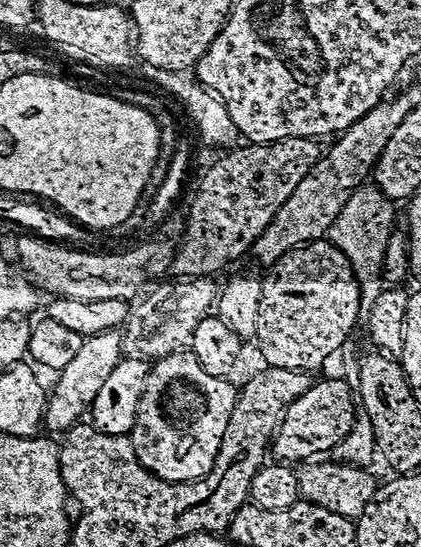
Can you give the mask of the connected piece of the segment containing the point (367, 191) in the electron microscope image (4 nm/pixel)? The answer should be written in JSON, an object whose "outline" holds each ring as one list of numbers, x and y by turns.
{"outline":[[361,184,346,200,326,235,327,241,334,243,352,265,356,282,360,286,360,305,364,308,374,304,374,300,386,286,383,278,383,254,386,252,386,240,394,229,392,221,396,218,395,208,394,202,378,187]]}

